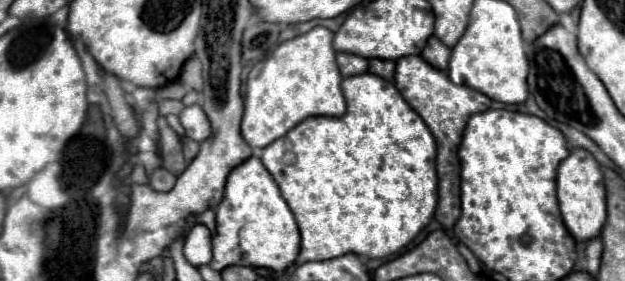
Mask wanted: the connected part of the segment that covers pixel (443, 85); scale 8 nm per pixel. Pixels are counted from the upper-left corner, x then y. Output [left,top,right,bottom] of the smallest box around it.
[394,55,490,229]

